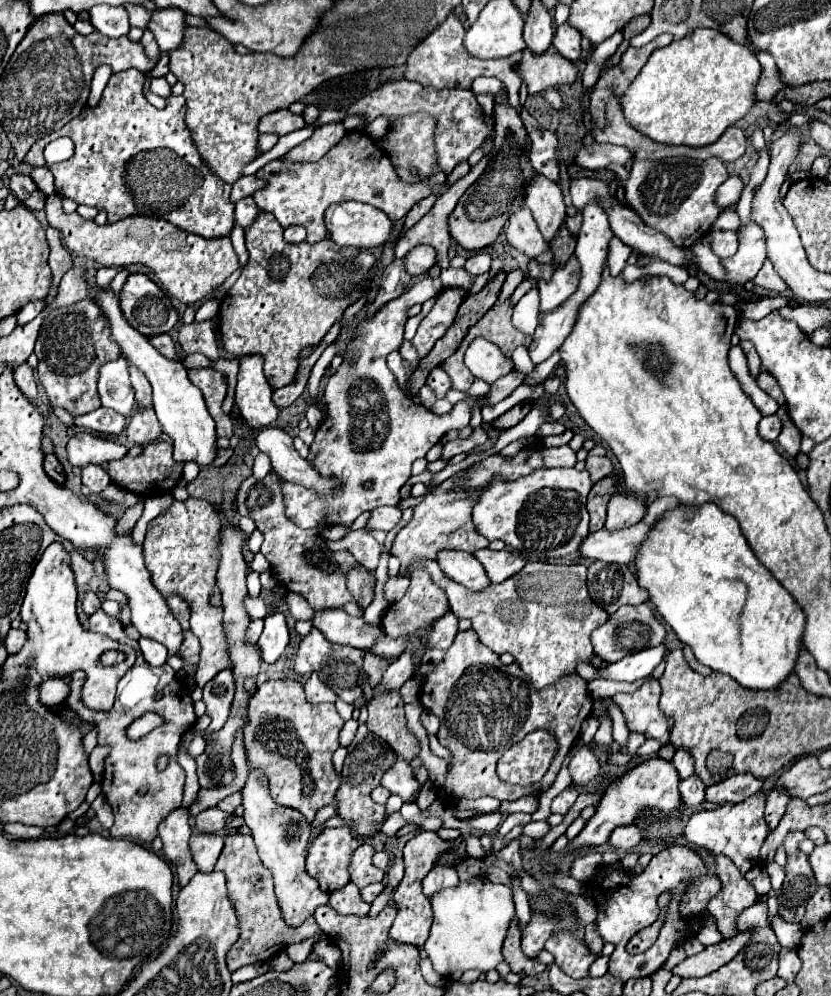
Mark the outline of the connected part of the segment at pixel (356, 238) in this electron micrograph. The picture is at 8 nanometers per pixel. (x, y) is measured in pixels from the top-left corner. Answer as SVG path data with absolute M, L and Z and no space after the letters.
M359 201L331 205L325 213L325 223L331 241L361 249L383 245L393 231L393 221L383 211Z

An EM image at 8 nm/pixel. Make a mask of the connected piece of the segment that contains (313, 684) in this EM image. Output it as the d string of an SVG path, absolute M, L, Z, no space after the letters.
M311 673L311 677L305 681L305 693L307 693L307 701L311 703L335 703L337 695L335 691L331 691L317 673Z

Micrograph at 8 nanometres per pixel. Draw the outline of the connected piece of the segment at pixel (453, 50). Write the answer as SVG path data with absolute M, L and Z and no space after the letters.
M451 13L447 17L447 21L437 27L437 31L433 31L427 39L423 39L415 51L409 55L407 59L407 73L405 73L405 79L409 81L417 81L421 83L423 87L431 85L435 89L471 89L471 83L475 77L497 77L505 83L505 87L509 89L509 95L511 95L511 105L517 109L518 114L523 111L521 101L519 101L519 87L521 87L521 79L513 73L511 65L515 59L519 59L519 55L511 55L507 59L491 59L491 61L481 61L481 59L475 59L473 55L467 53L467 49L463 47L463 37L465 37L465 29L463 25L459 23L459 19Z

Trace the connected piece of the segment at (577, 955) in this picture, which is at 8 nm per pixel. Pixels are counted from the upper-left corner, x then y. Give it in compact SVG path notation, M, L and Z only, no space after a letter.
M561 931L559 935L551 937L547 941L547 951L555 957L555 965L575 979L587 977L589 963L597 959L597 955L591 955L585 941L573 931Z

